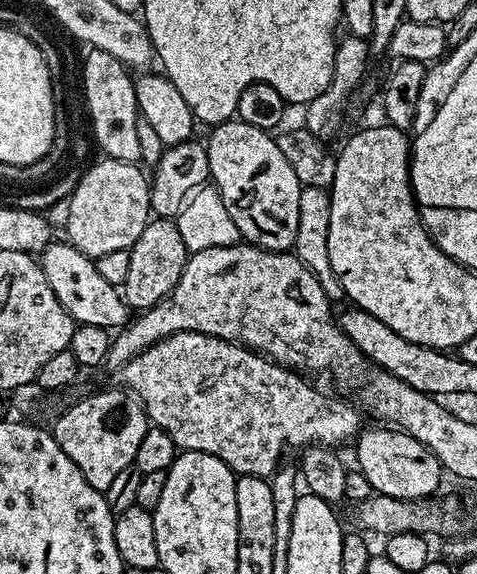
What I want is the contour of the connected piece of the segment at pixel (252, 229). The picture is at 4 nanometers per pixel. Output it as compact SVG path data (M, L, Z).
M236 119L212 126L210 133L213 134L205 145L209 160L209 176L223 199L223 207L227 207L227 215L231 215L235 227L239 227L242 238L248 244L259 246L260 249L292 250L297 243L299 195L303 186L295 177L294 168L287 163L286 156L279 151L276 140L266 130L251 127L251 123L243 123Z

